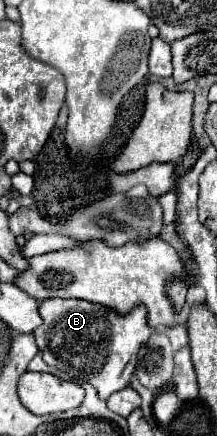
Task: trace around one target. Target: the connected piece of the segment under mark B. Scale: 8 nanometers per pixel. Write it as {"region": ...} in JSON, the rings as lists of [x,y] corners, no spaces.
{"region":[[[53,299],[43,301],[39,313],[43,323],[33,335],[47,365],[65,371],[71,379],[89,381],[103,401],[129,385],[129,379],[135,373],[137,353],[153,333],[153,329],[145,325],[145,309],[133,309],[129,317],[117,317],[117,313],[89,301]]]}

